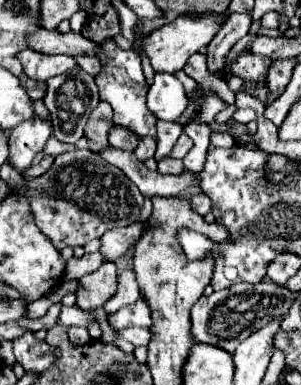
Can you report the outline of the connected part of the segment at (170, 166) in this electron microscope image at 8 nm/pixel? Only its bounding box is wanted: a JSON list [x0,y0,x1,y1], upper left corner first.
[157,157,185,173]

